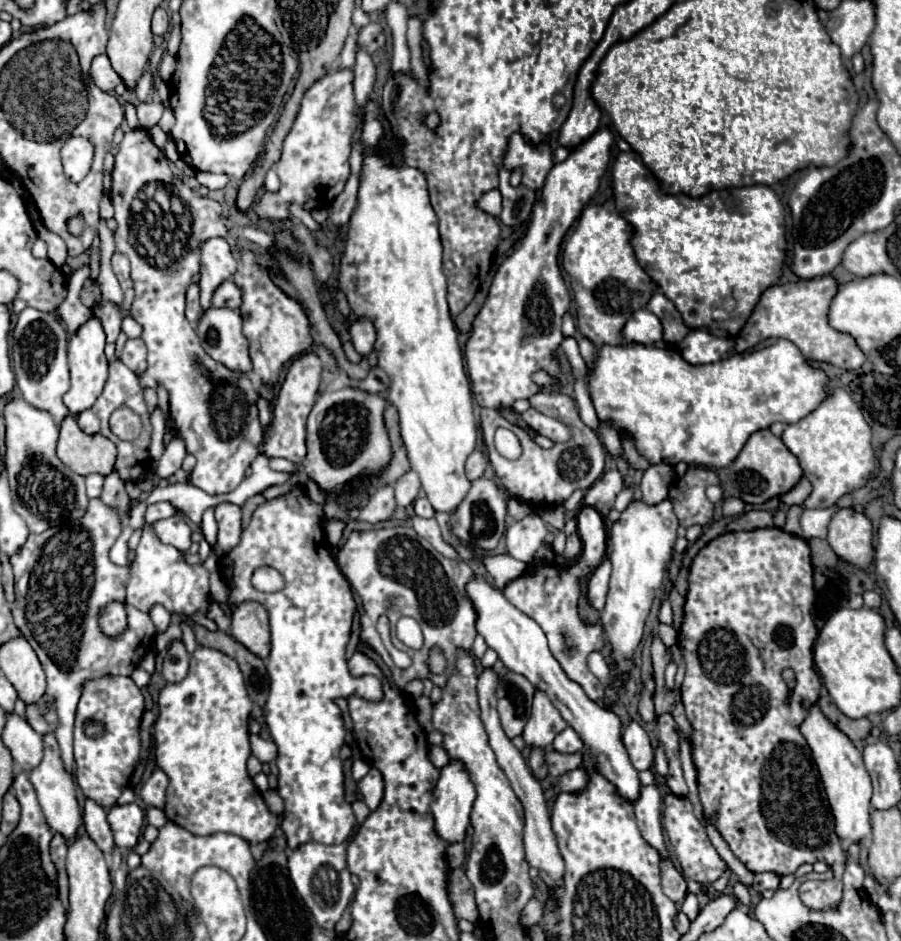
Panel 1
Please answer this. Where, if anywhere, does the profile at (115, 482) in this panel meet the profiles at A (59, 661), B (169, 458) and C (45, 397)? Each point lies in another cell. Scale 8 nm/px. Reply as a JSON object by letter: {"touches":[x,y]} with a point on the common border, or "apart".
{"A":{"touches":[112,507]},"B":"apart","C":"apart"}

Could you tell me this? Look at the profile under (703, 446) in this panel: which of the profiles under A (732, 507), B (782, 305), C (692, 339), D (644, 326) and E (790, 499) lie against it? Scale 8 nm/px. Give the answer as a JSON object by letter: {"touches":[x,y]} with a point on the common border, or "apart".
{"A":"apart","B":{"touches":[794,345]},"C":{"touches":[693,363]},"D":{"touches":[640,343]},"E":"apart"}

